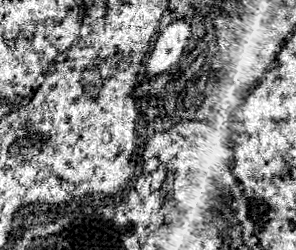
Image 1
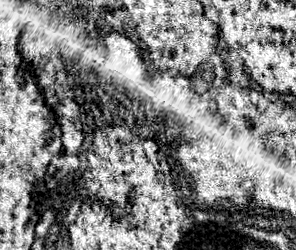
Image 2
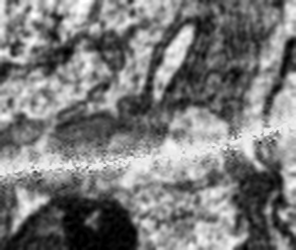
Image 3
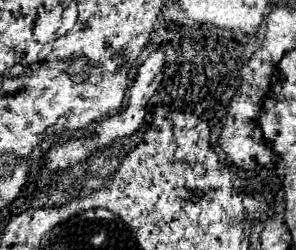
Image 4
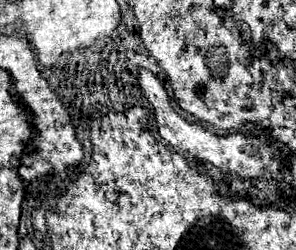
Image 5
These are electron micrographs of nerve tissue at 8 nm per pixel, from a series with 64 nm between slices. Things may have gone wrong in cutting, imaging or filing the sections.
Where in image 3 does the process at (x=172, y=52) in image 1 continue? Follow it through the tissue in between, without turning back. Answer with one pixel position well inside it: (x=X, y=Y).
(x=175, y=53)

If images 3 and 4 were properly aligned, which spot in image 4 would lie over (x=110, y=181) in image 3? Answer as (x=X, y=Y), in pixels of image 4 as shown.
(x=107, y=199)

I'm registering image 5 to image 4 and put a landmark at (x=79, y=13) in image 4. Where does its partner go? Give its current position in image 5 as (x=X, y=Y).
(x=209, y=12)

